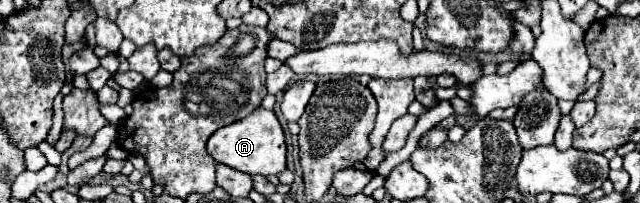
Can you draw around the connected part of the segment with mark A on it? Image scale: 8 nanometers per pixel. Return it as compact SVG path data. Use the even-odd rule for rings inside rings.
M257 108L255 112L251 112L249 116L245 116L239 122L233 122L231 126L223 126L219 128L207 142L207 150L209 154L219 162L219 164L227 164L239 172L245 174L261 174L261 176L269 176L269 174L281 174L287 166L285 166L285 134L283 128L277 120L277 116L273 114L273 110L265 110L265 108Z

